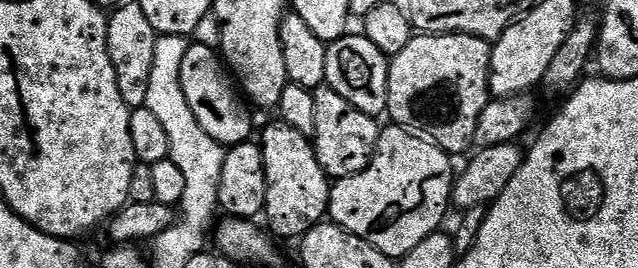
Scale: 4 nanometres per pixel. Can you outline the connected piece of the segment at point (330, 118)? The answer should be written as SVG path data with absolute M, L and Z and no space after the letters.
M329 87L314 89L313 98L317 130L313 137L317 162L321 162L321 170L332 181L343 180L346 176L355 176L365 170L371 161L371 155L379 141L381 124L378 119L353 106L353 102L345 102L337 90Z

